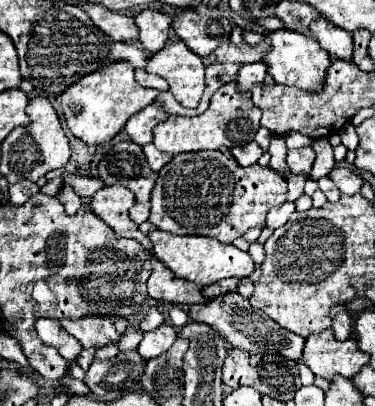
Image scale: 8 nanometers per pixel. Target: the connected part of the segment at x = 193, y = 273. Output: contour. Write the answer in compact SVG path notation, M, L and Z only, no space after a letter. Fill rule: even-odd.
M155 229L149 233L149 239L153 243L153 255L161 263L165 263L175 277L193 281L201 287L213 285L227 277L249 277L255 271L255 263L249 253L237 249L235 245L225 245L213 237L201 237L201 235L179 237L179 235Z

